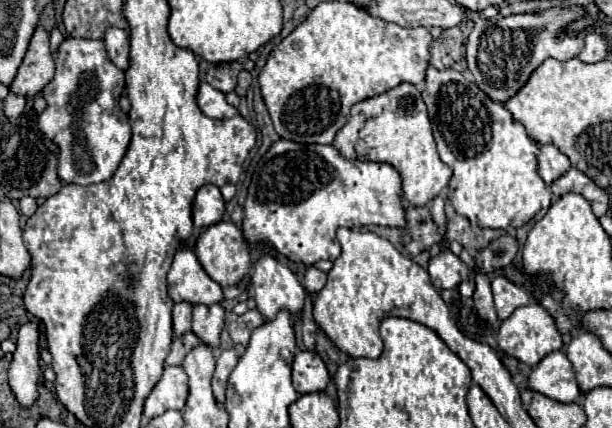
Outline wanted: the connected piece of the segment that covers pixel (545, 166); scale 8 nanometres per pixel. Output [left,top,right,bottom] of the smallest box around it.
[538,145,570,185]

